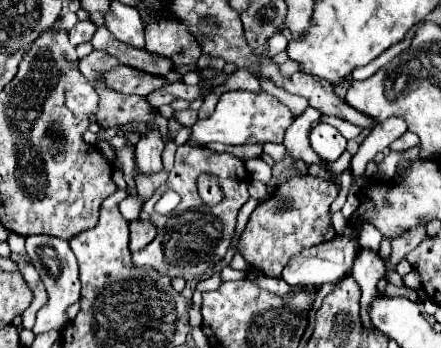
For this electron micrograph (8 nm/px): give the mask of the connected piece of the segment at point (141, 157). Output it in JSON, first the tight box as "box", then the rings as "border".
{"box":[135,123,163,175],"border":[[[149,123],[151,133],[141,137],[135,145],[135,161],[137,161],[137,173],[141,175],[153,175],[163,169],[161,165],[161,153],[163,153],[163,137],[155,123]]]}

